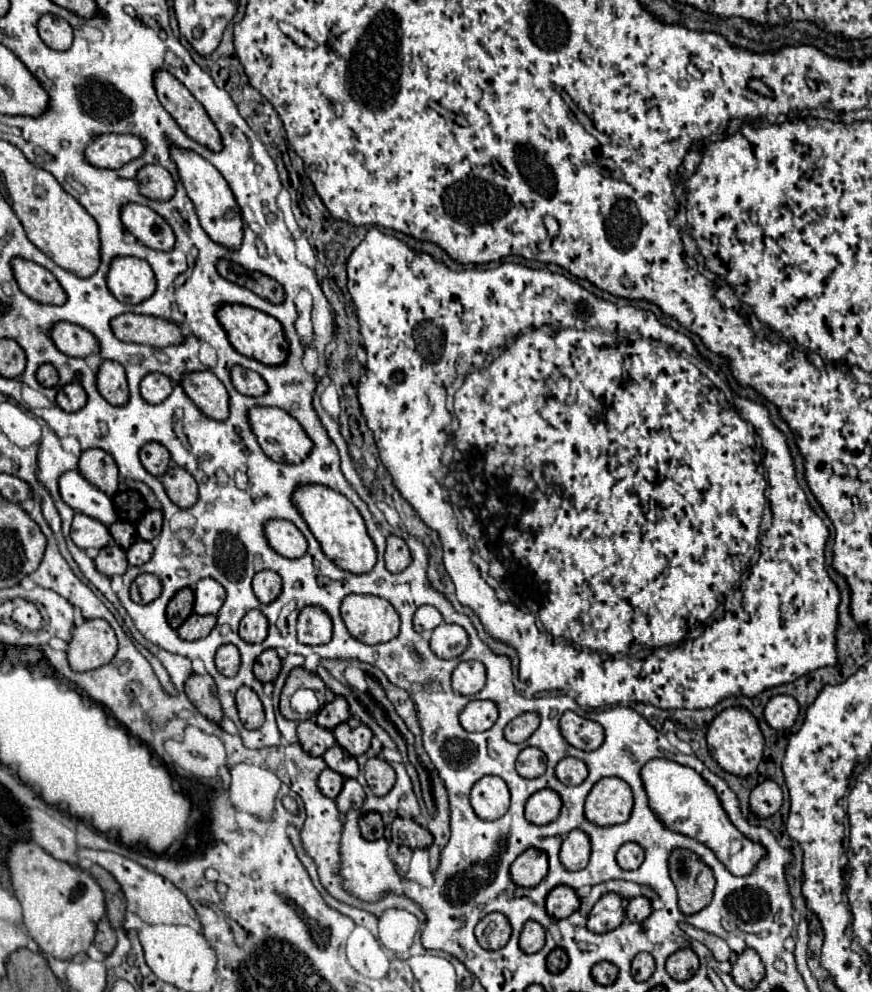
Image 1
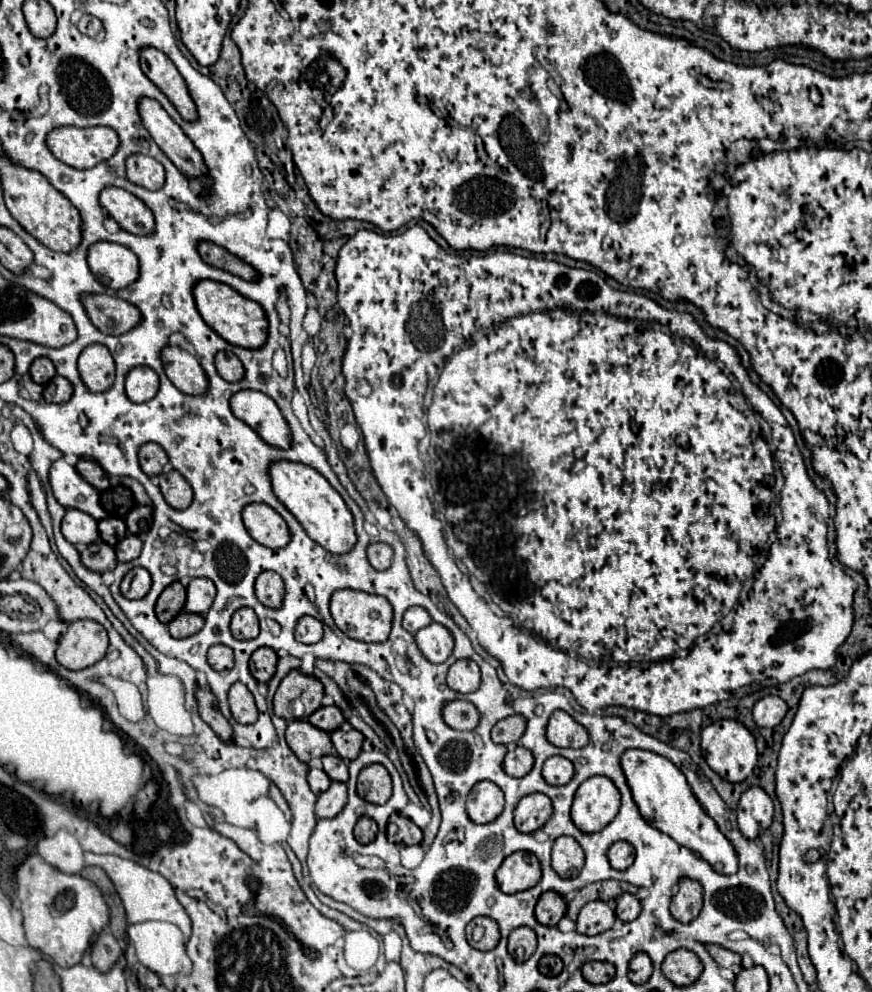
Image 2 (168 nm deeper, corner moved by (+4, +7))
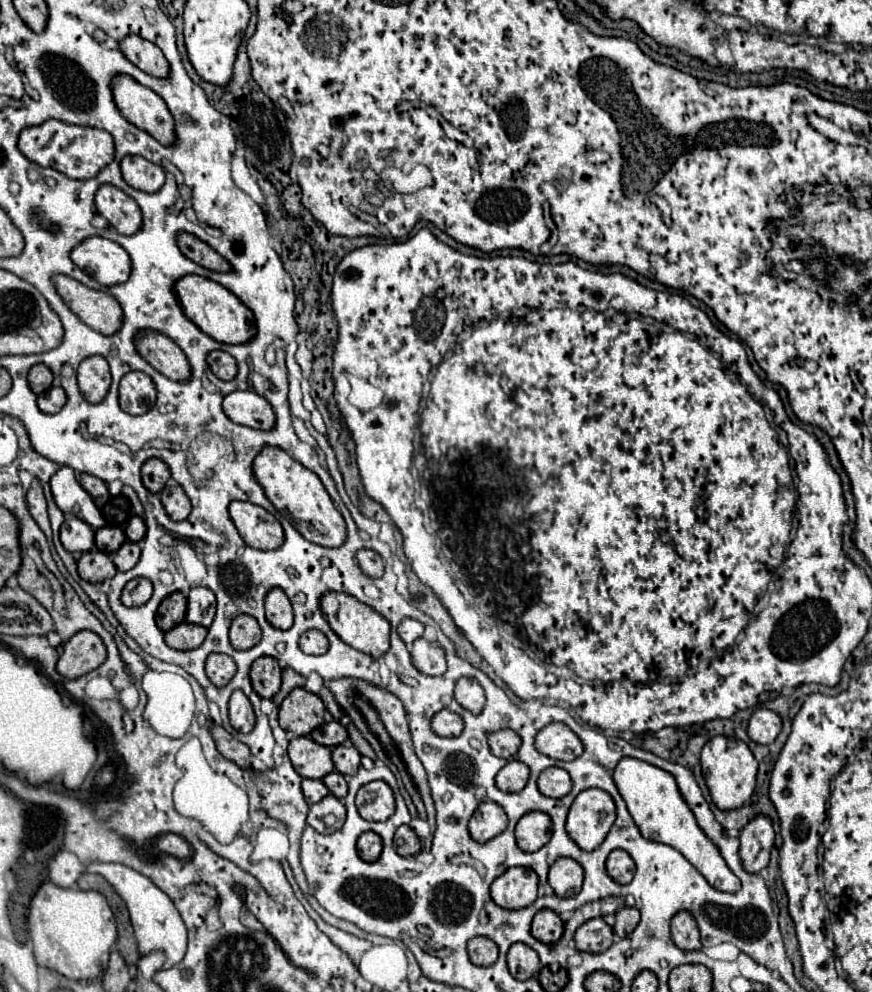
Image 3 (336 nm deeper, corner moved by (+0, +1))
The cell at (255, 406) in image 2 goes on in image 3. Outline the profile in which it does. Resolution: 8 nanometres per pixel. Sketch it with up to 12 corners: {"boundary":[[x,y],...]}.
{"boundary":[[254,391],[224,397],[224,413],[240,425],[270,431],[272,405]]}

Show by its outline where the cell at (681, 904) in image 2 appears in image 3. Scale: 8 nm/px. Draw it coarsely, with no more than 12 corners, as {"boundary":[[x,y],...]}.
{"boundary":[[690,911],[674,915],[672,939],[682,949],[702,947]]}

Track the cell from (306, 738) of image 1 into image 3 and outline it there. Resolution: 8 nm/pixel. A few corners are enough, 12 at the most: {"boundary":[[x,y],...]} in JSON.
{"boundary":[[294,737],[288,755],[302,777],[334,771],[332,749]]}

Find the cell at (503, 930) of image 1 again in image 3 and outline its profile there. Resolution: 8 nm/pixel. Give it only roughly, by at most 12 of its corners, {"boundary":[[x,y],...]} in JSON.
{"boundary":[[474,937],[468,955],[474,965],[492,965],[498,945],[488,937]]}

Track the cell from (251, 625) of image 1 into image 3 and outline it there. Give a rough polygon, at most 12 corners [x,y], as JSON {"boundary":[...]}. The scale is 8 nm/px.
{"boundary":[[238,615],[230,627],[234,649],[250,649],[262,637],[250,615]]}

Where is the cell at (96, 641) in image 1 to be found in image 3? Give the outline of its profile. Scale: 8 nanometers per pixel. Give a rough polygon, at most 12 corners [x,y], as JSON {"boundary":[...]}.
{"boundary":[[94,631],[64,643],[56,669],[78,679],[98,669],[106,645]]}

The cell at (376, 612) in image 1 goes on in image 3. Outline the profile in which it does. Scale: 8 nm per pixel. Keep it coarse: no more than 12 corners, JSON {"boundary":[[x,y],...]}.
{"boundary":[[326,593],[322,611],[350,647],[382,657],[390,621],[348,593]]}

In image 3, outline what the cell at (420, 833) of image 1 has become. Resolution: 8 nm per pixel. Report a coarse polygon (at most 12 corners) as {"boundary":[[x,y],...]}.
{"boundary":[[400,825],[394,835],[396,851],[418,855],[422,843],[414,829]]}

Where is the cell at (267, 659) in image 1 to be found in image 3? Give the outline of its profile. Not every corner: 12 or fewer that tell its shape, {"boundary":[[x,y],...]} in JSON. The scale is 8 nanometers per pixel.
{"boundary":[[274,657],[252,663],[250,679],[260,697],[280,689],[280,665]]}

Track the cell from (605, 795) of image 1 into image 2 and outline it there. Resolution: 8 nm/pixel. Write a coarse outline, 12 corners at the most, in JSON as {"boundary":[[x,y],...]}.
{"boundary":[[608,777],[586,779],[570,817],[582,833],[602,831],[620,809]]}

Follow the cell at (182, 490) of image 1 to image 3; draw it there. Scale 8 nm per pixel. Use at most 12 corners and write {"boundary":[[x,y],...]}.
{"boundary":[[180,485],[160,491],[162,505],[174,521],[184,521],[192,503]]}

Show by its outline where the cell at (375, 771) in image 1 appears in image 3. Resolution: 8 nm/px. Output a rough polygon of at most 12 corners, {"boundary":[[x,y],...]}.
{"boundary":[[370,781],[356,795],[358,813],[386,821],[394,793],[384,781]]}

